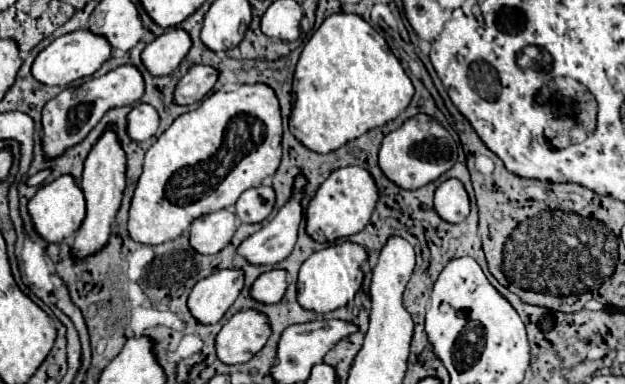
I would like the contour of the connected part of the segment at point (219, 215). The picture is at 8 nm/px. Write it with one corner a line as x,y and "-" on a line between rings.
219,210
197,218
191,224
191,246
201,254
217,254
231,242
237,228
235,220
237,216
231,210

